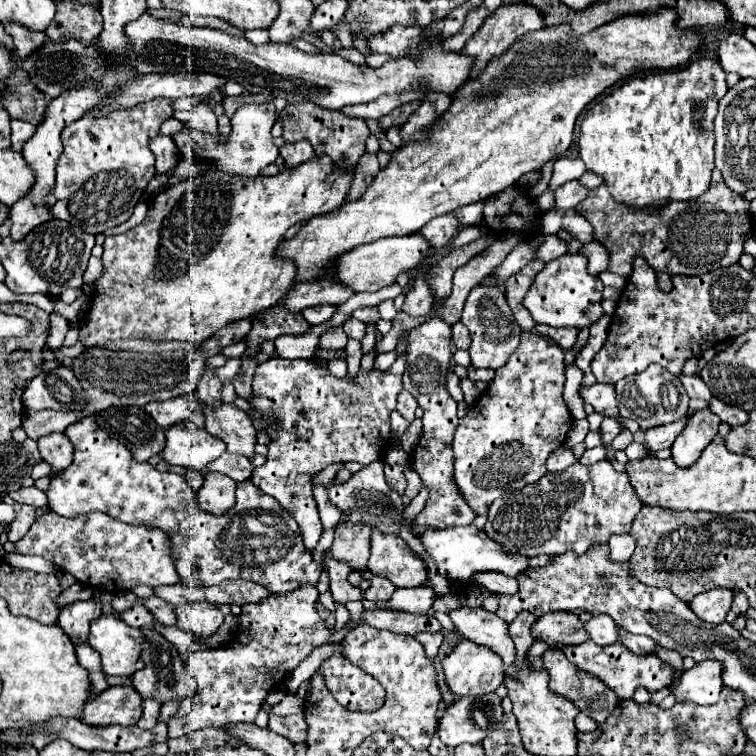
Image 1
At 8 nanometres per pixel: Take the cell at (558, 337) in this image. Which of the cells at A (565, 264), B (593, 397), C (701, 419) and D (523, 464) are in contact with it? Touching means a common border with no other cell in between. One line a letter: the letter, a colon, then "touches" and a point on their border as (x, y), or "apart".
A: touches (557, 326)
B: apart
C: apart
D: touches (549, 338)

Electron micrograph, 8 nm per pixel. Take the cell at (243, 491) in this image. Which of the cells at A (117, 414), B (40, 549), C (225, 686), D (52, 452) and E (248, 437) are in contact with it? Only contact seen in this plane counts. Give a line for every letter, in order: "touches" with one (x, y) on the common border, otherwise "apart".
A: touches (118, 441)
B: touches (127, 523)
C: touches (292, 590)
D: touches (73, 452)
E: apart

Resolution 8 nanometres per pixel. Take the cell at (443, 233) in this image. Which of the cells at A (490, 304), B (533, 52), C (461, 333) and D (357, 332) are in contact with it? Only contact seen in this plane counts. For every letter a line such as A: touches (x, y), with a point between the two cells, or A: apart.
A: apart
B: touches (432, 219)
C: apart
D: apart

